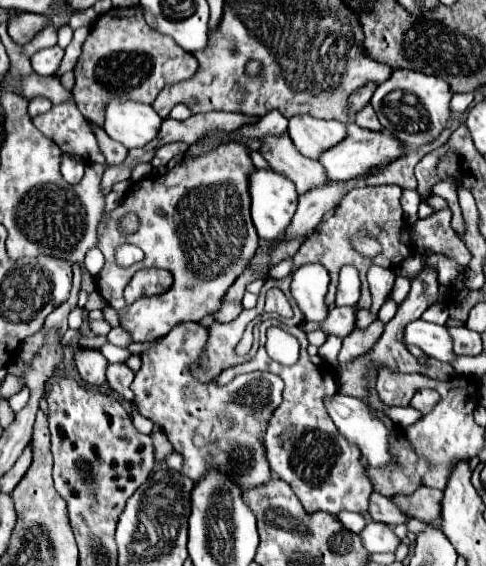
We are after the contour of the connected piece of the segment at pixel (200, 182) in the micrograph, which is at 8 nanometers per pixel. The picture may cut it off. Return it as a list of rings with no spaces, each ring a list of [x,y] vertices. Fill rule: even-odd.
[[[222,144],[200,158],[186,158],[160,178],[148,176],[134,182],[122,204],[108,214],[108,224],[98,238],[106,266],[96,276],[96,288],[108,306],[120,310],[122,326],[134,332],[134,342],[154,340],[170,332],[176,324],[202,320],[218,308],[226,288],[244,272],[246,260],[258,248],[248,192],[248,180],[254,170],[246,144]],[[158,210],[166,216],[158,216]],[[126,212],[136,212],[140,218],[140,230],[136,234],[126,236],[116,228]],[[120,244],[140,246],[146,258],[128,268],[118,266],[114,254]],[[142,268],[166,268],[174,276],[174,284],[164,294],[140,298],[132,306],[126,306],[124,288]]]

